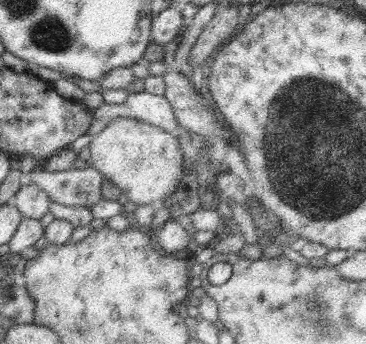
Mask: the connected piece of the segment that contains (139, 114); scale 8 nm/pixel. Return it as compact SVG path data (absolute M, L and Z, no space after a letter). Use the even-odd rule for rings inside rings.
M146 91L127 94L122 104L102 104L93 110L93 119L85 134L94 136L118 117L138 120L161 128L164 132L174 132L178 128L173 108L166 98Z

